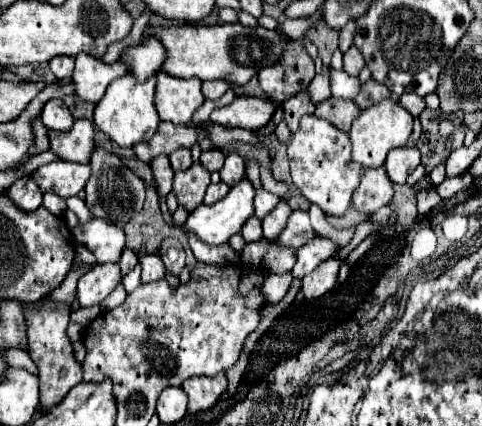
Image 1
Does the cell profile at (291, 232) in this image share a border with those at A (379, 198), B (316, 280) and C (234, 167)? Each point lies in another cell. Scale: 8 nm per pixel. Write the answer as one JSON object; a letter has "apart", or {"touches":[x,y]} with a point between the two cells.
{"A":"apart","B":"apart","C":"apart"}

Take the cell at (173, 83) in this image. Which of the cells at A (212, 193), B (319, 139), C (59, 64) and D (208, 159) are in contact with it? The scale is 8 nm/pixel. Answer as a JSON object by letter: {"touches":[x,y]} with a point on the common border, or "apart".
{"A":"apart","B":"apart","C":"apart","D":"apart"}

